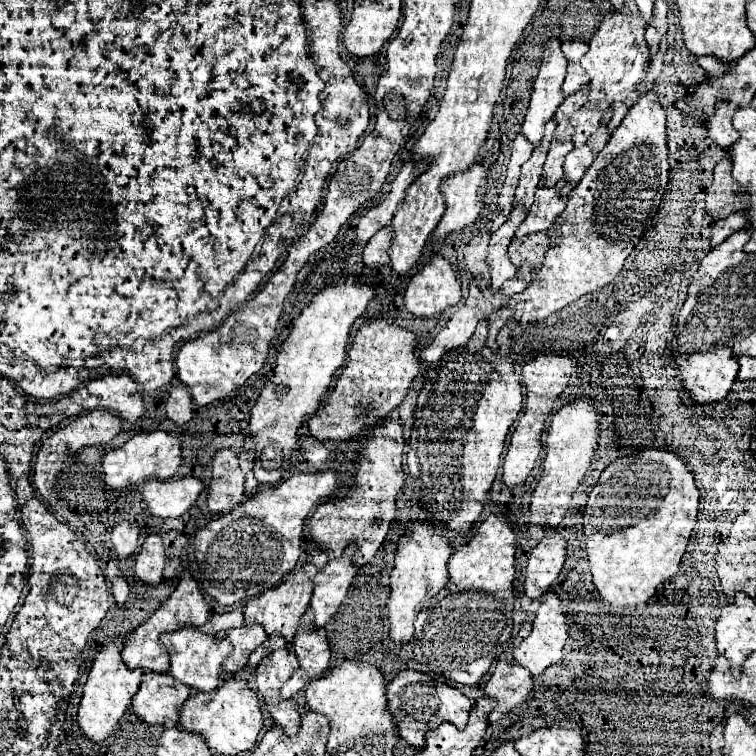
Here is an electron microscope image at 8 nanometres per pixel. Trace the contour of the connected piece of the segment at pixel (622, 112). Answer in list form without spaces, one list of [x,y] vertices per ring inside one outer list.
[[[617,101],[612,104],[612,110],[613,116],[608,123],[608,128],[610,128],[610,130],[615,130],[616,126],[620,124],[620,120],[624,119],[624,116],[627,114],[629,108],[624,102]]]

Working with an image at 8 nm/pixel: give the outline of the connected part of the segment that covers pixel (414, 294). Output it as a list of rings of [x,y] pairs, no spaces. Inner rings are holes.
[[[434,256],[416,276],[412,276],[404,294],[404,306],[414,316],[430,318],[444,308],[458,304],[460,296],[460,282],[452,266],[442,256]]]

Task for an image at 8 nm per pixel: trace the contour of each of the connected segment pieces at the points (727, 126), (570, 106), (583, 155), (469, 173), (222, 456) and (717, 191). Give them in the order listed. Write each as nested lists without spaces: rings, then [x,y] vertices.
[[[718,100],[716,108],[714,108],[714,116],[710,116],[710,120],[706,122],[710,138],[724,148],[732,146],[738,140],[738,130],[734,130],[734,126],[732,126],[732,116],[736,110],[738,110],[738,106],[730,104],[726,100]]]
[[[589,85],[584,86],[581,91],[578,91],[565,98],[563,103],[558,107],[555,118],[557,123],[560,119],[564,118],[569,120],[571,115],[579,110],[586,102],[586,95],[589,94]]]
[[[588,144],[574,148],[564,162],[564,178],[566,178],[566,186],[562,188],[562,196],[568,196],[572,192],[572,188],[578,184],[578,180],[584,176],[584,172],[590,168],[590,164],[596,160],[598,152]]]
[[[480,162],[468,170],[454,172],[442,182],[442,194],[446,200],[446,212],[434,230],[432,238],[444,238],[446,234],[470,226],[482,212],[484,196],[488,192],[488,174]]]
[[[230,450],[216,452],[212,460],[212,482],[208,486],[208,508],[216,512],[234,510],[244,498],[244,472]]]
[[[722,158],[714,166],[712,184],[706,192],[706,212],[710,212],[714,220],[722,220],[730,216],[730,212],[746,212],[746,204],[750,204],[750,198],[746,198],[742,186],[732,178],[730,158]]]

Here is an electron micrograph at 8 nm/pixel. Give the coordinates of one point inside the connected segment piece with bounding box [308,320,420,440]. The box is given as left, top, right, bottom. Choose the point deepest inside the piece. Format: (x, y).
(381, 363)

